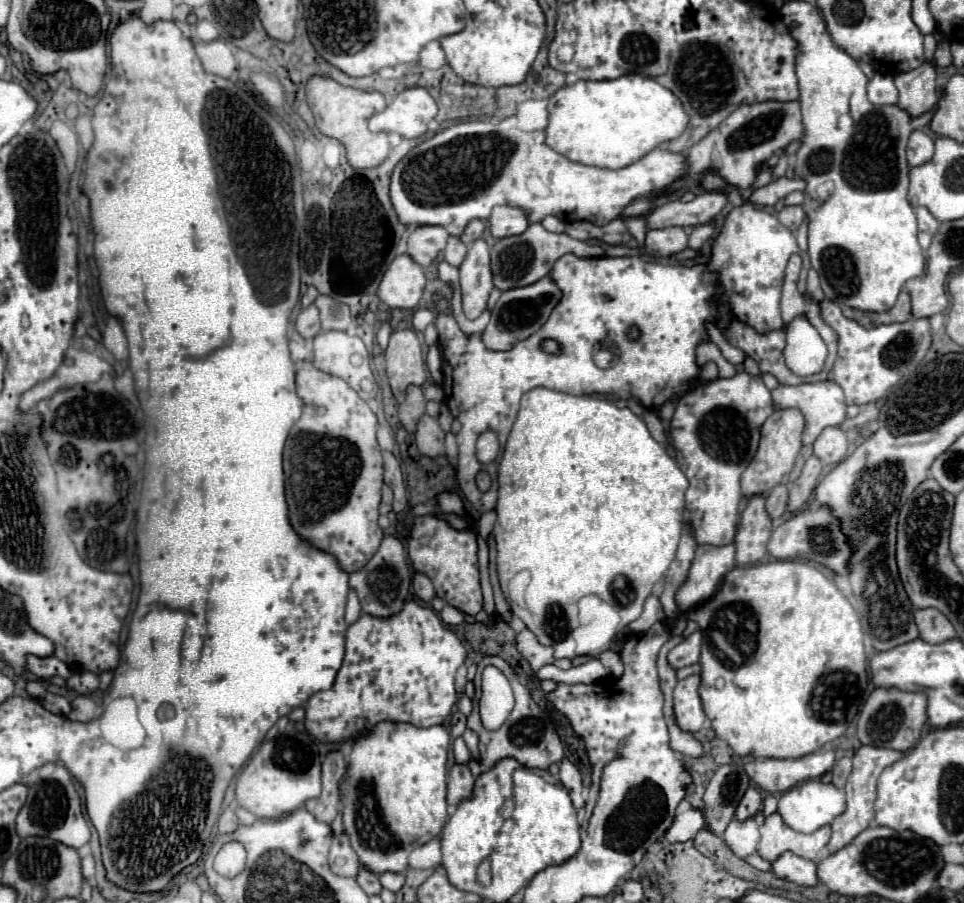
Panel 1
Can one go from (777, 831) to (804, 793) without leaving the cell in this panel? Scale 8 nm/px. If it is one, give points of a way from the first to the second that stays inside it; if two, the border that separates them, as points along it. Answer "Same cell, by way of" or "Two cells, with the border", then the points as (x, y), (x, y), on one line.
Two cells, with the border (779, 814), (784, 823), (789, 825), (789, 828), (803, 834), (811, 834), (811, 832), (816, 832), (823, 826), (831, 825)

